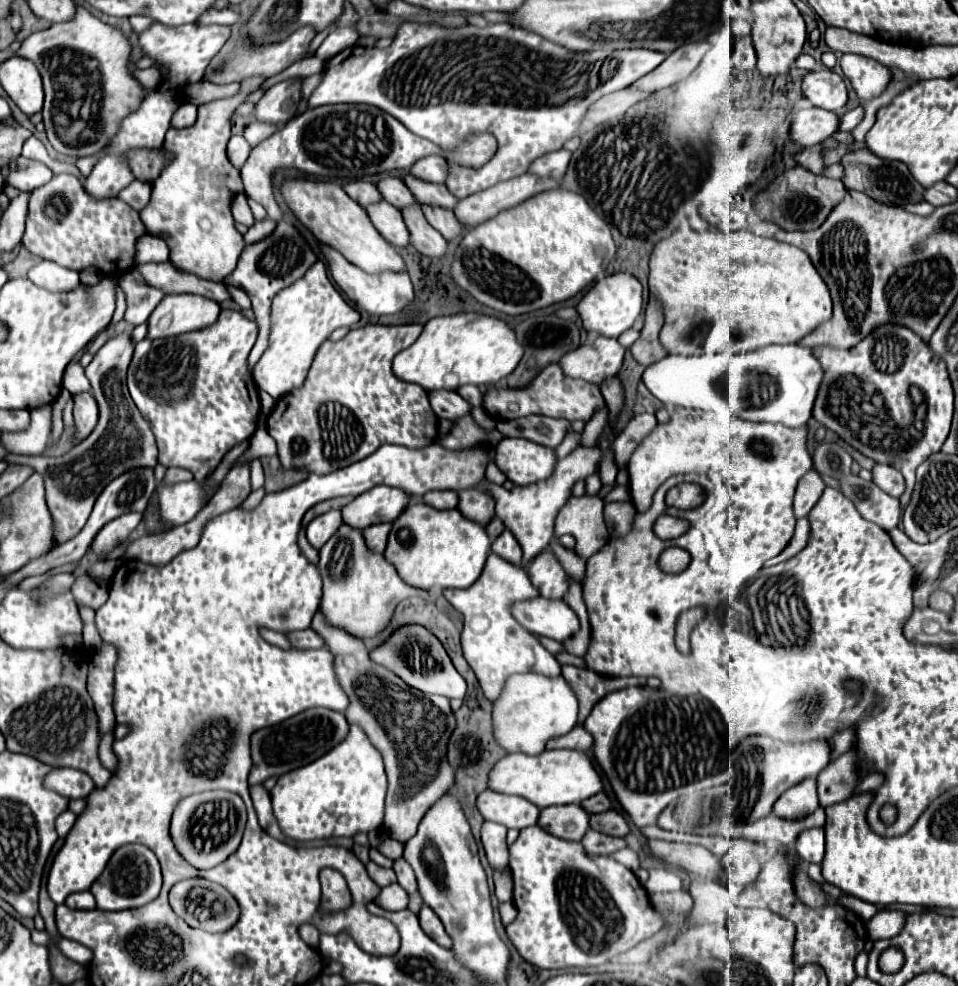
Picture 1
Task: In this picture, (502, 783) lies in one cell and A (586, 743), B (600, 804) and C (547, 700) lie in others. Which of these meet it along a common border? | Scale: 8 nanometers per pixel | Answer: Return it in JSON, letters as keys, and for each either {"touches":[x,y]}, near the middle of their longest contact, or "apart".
{"A":{"touches":[566,748]},"B":{"touches":[591,796]},"C":{"touches":[526,752]}}

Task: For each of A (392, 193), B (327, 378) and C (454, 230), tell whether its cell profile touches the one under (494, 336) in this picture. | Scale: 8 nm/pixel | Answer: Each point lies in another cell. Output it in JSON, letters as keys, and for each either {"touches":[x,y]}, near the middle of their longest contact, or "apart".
{"A":"apart","B":{"touches":[397,354]},"C":"apart"}

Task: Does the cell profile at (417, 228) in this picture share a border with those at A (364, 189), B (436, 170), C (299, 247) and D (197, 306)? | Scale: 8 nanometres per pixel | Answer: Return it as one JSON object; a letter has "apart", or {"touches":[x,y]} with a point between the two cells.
{"A":"apart","B":"apart","C":"apart","D":"apart"}

